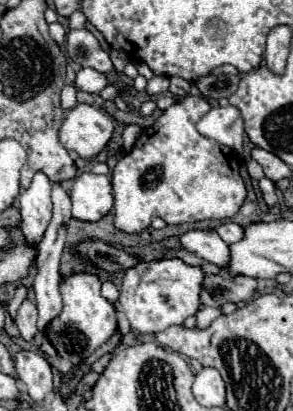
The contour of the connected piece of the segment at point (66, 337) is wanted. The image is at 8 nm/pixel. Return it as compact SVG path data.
M71 275L61 283L63 295L63 311L53 323L47 327L47 337L63 359L69 359L73 365L81 365L97 347L109 341L109 337L117 329L117 313L113 303L109 303L99 293L101 281L95 275Z

